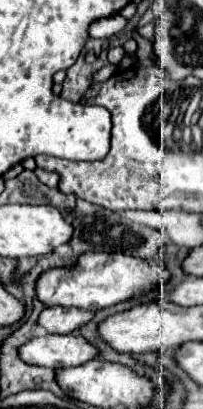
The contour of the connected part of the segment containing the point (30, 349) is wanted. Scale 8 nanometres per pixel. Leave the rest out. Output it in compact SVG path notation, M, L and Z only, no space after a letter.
M44 335L18 347L18 357L30 365L42 367L74 367L98 355L98 349L80 335Z

